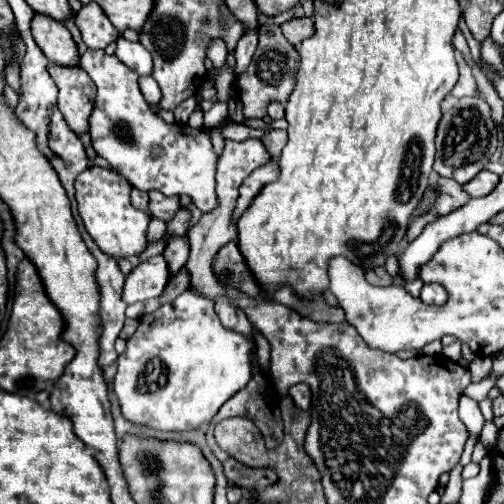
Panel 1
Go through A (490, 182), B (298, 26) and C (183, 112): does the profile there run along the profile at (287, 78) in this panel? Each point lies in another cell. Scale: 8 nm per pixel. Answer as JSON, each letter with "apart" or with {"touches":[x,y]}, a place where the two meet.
{"A":"apart","B":{"touches":[286,37]},"C":"apart"}

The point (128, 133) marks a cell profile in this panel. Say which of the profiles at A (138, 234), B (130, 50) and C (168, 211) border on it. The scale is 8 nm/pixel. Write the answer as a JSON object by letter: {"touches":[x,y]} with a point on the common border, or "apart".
{"A":{"touches":[125,178]},"B":{"touches":[126,64]},"C":{"touches":[163,193]}}

